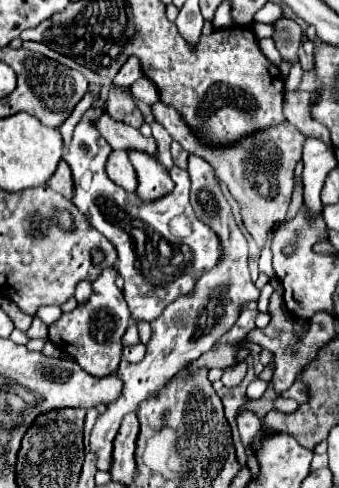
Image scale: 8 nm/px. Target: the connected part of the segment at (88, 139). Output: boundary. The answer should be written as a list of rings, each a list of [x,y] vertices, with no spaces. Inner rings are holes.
[[[94,109],[84,113],[84,119],[76,125],[72,143],[64,161],[70,165],[74,181],[72,203],[88,217],[90,225],[108,237],[118,249],[118,275],[124,279],[124,299],[128,303],[134,323],[152,323],[162,311],[174,303],[180,295],[192,295],[196,281],[222,261],[222,245],[212,227],[202,223],[188,201],[190,177],[184,169],[172,167],[170,177],[174,189],[154,201],[142,201],[136,193],[124,191],[120,185],[108,179],[104,171],[104,161],[112,147],[92,129],[92,119],[98,117]],[[178,217],[176,227],[172,225]],[[166,243],[170,251],[164,255],[160,245]]]

